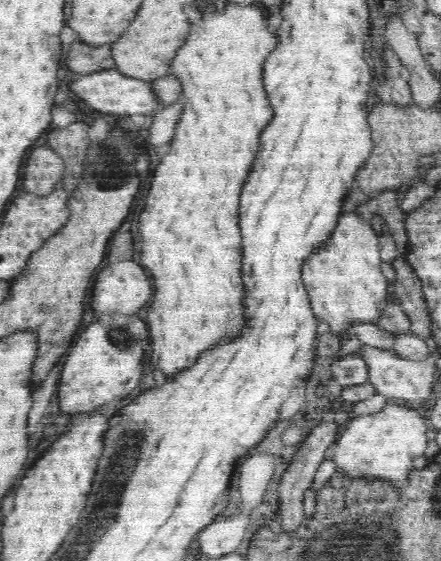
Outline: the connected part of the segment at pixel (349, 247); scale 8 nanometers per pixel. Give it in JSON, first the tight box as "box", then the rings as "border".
{"box":[302,214,389,337],"border":[[[344,214],[332,240],[320,253],[307,259],[302,268],[302,281],[308,292],[315,318],[327,322],[333,335],[339,337],[352,331],[356,324],[379,324],[389,302],[389,283],[381,271],[379,237],[357,217]]]}

